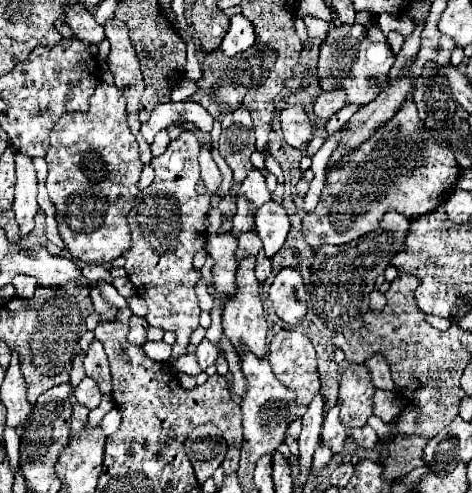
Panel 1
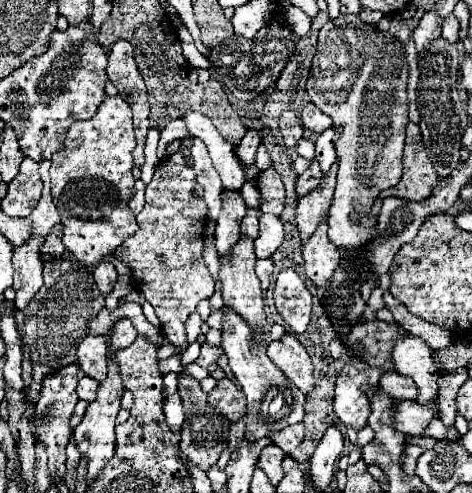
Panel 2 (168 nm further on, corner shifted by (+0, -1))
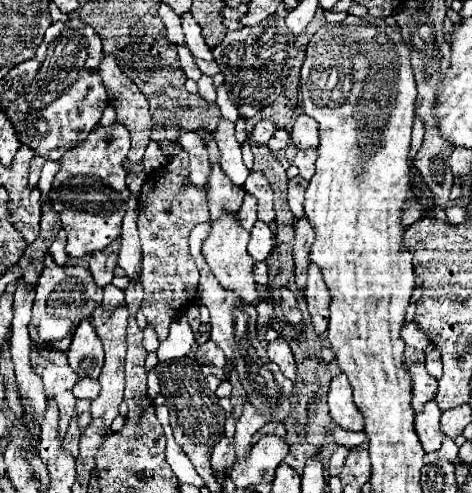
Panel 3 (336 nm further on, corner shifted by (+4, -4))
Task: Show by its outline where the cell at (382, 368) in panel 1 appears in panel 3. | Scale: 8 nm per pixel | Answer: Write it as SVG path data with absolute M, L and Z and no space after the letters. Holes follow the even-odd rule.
M412 365L410 373L412 373L412 381L414 381L412 407L416 409L416 413L420 413L424 409L424 405L436 397L438 381L432 375L428 375L424 365Z

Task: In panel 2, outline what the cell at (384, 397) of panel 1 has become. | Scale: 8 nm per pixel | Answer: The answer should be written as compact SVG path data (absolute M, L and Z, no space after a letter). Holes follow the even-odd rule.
M396 400L392 408L394 416L394 428L404 434L420 436L426 428L426 424L432 420L432 416L438 412L438 408L424 408L418 406L416 402L406 402L406 400Z

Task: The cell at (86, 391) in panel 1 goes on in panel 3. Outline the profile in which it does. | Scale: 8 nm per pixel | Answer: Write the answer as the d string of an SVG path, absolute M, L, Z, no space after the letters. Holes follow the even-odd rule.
M86 377L86 379L80 379L80 381L74 385L74 395L76 395L78 399L94 399L98 393L100 393L100 383L98 383L98 379Z

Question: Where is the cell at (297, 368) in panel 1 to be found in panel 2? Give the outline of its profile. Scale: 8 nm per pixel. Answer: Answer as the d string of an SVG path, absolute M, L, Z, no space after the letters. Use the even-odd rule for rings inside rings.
M284 334L280 340L268 344L268 358L284 372L284 376L298 386L304 394L314 390L314 366L304 346L292 334Z

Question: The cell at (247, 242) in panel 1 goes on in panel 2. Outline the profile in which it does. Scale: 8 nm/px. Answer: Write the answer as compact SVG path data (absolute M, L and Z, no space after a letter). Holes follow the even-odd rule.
M256 210L246 212L246 216L242 220L242 226L240 226L242 236L252 238L252 240L258 236L258 216L260 216L260 212L256 212Z

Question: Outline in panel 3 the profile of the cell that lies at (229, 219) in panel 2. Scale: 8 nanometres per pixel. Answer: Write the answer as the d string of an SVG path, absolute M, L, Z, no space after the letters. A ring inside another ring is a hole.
M212 165L212 173L208 177L208 203L212 221L216 217L222 217L222 213L236 213L242 205L244 195L244 187L232 183L230 177L224 175L224 169L220 165Z

